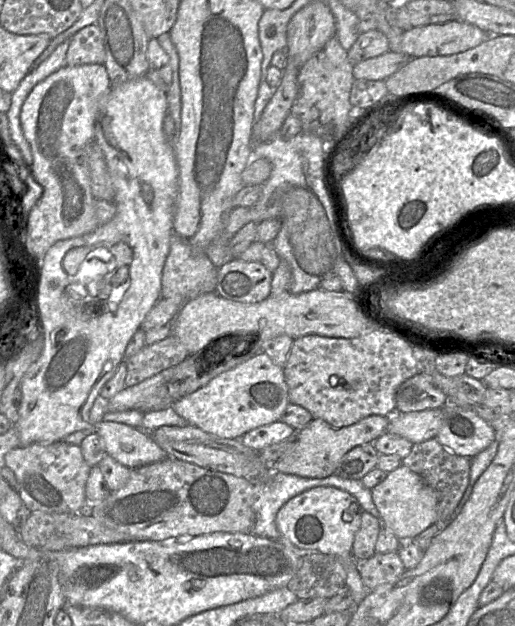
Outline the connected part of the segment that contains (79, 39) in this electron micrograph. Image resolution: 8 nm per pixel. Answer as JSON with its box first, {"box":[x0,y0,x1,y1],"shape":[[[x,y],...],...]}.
{"box":[66,24,105,65],"shape":[[[97,24],[80,29],[70,40],[66,65],[102,64],[105,62],[102,32]]]}

